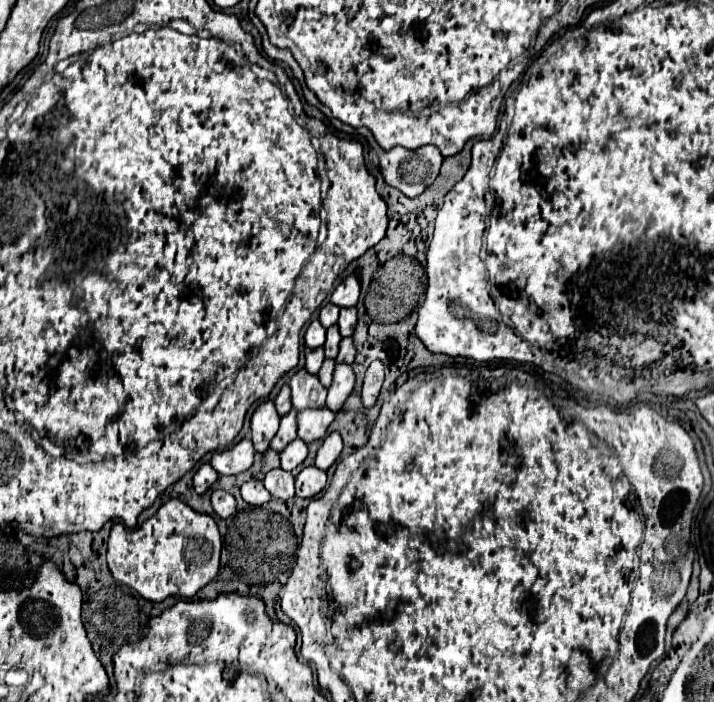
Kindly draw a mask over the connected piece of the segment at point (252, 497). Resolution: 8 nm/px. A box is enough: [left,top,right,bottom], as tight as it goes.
[241,480,269,506]

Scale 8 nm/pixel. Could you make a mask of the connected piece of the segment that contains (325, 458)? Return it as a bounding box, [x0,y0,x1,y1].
[315,432,343,470]

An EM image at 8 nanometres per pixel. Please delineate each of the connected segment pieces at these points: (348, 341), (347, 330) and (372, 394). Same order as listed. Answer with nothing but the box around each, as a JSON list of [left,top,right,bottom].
[[335,338,355,364],[337,306,357,336],[363,360,385,408]]

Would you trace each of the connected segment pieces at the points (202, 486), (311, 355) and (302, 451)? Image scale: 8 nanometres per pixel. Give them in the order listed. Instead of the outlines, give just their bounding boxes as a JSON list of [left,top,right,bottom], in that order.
[[193,462,219,494],[305,348,325,374],[281,438,307,470]]

